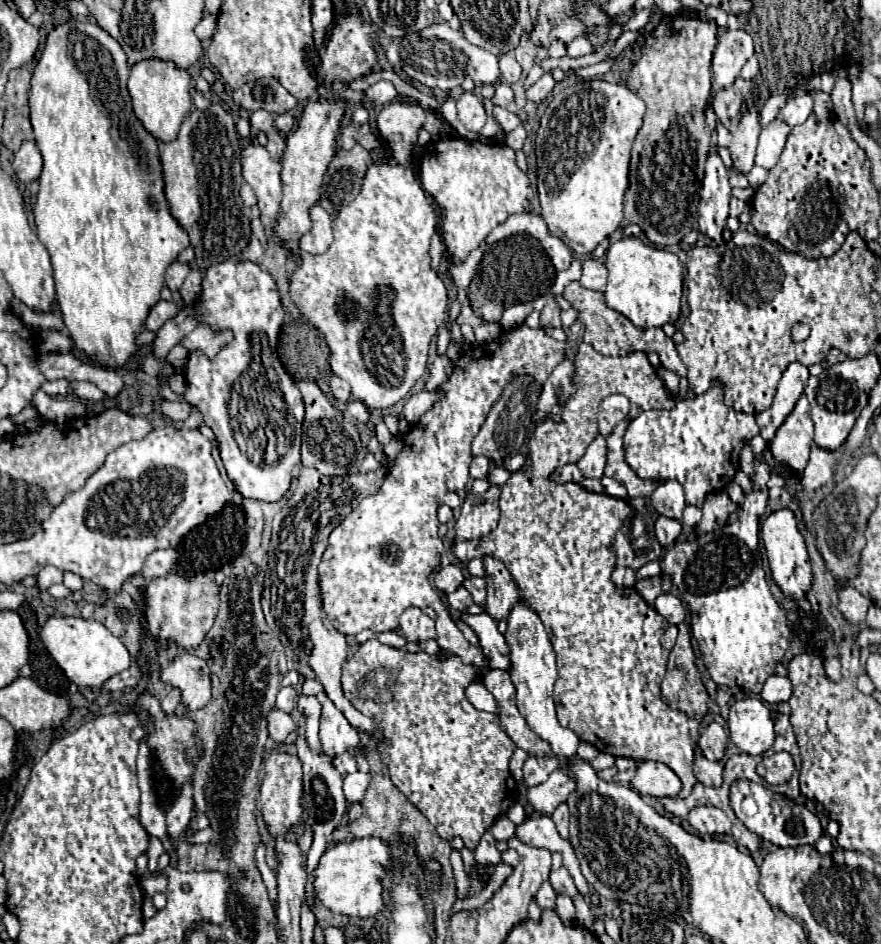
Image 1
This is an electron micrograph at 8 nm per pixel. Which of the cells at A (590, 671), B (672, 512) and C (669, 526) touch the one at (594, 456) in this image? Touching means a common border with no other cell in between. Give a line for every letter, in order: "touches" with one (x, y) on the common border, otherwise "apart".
A: touches (586, 448)
B: apart
C: apart

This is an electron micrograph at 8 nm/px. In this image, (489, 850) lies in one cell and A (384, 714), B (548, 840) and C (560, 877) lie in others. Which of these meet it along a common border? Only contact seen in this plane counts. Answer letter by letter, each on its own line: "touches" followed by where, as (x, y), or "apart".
A: touches (479, 840)
B: apart
C: apart

